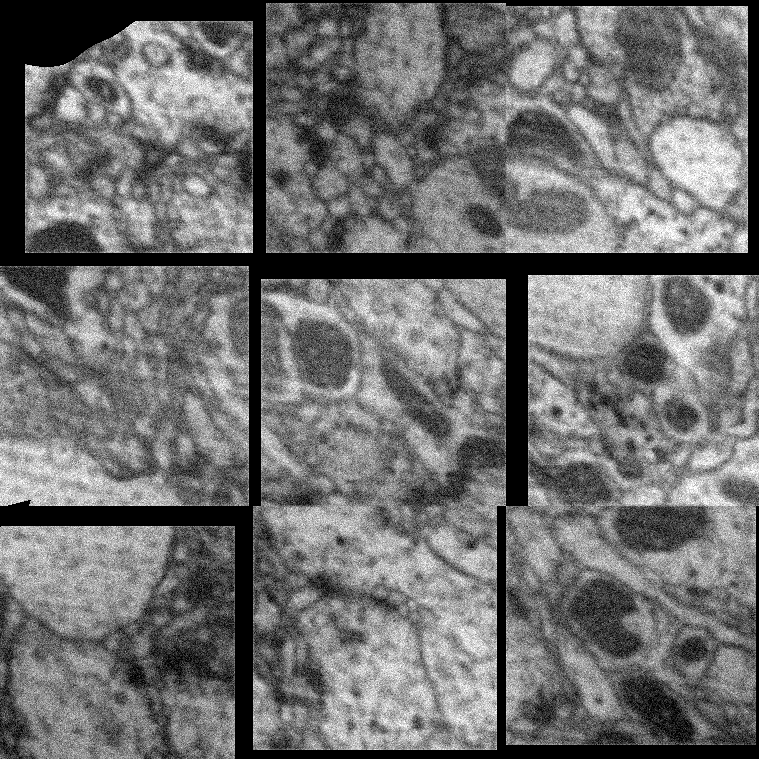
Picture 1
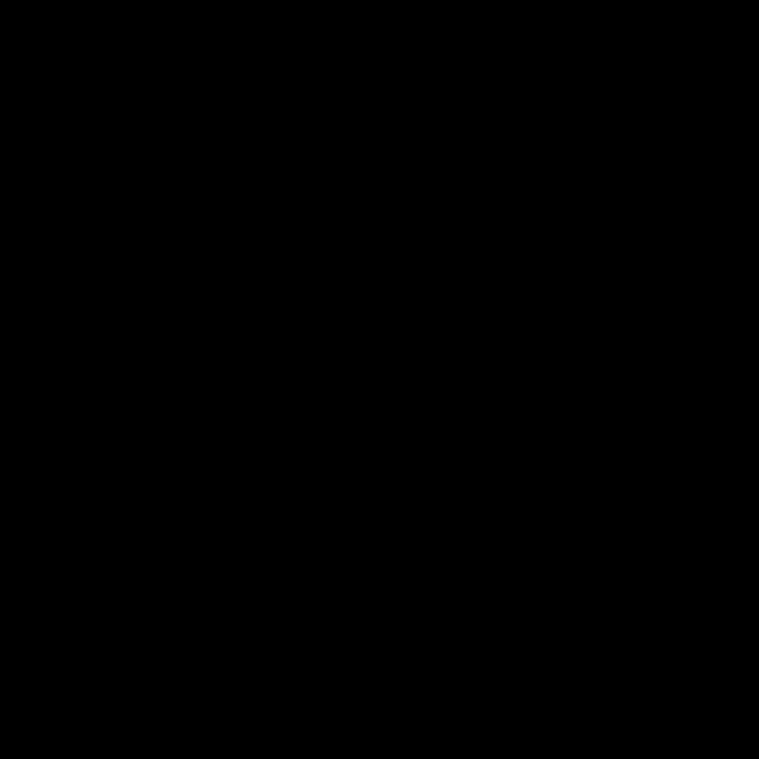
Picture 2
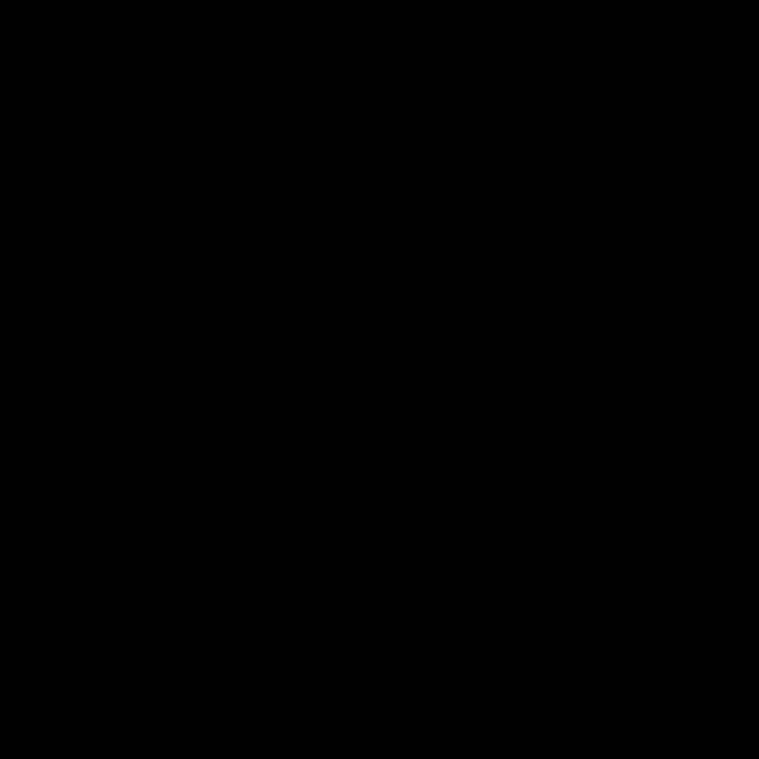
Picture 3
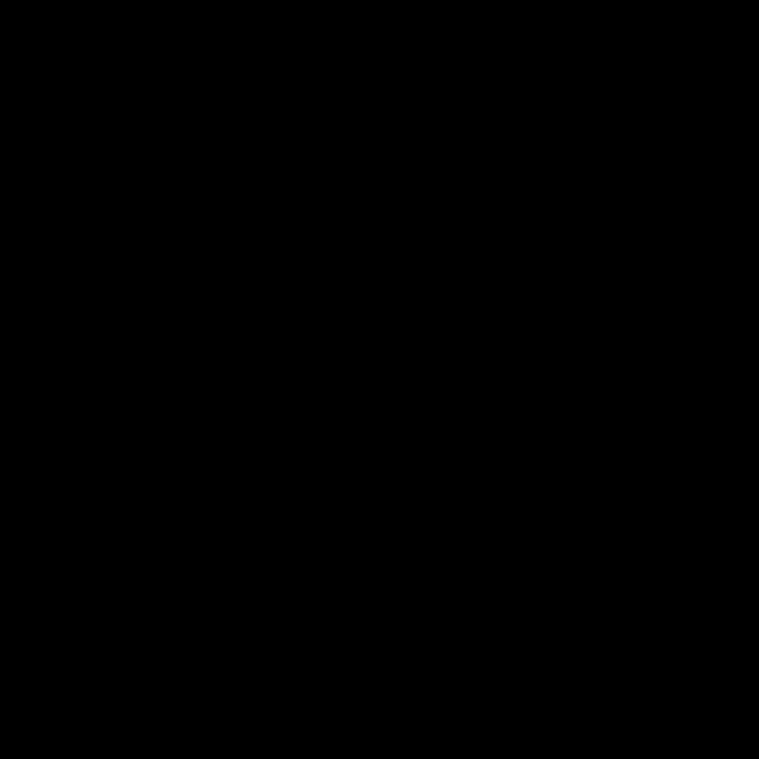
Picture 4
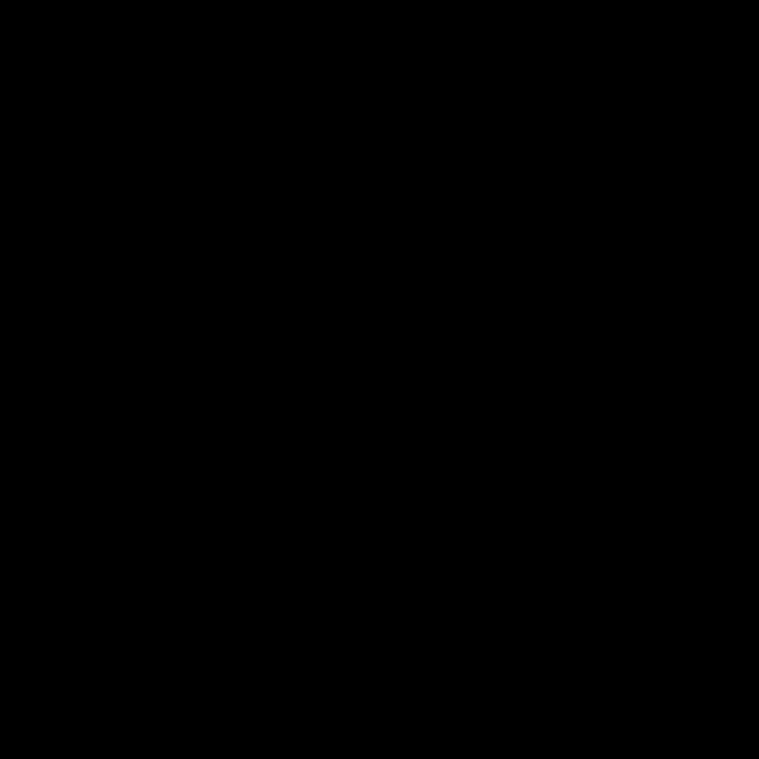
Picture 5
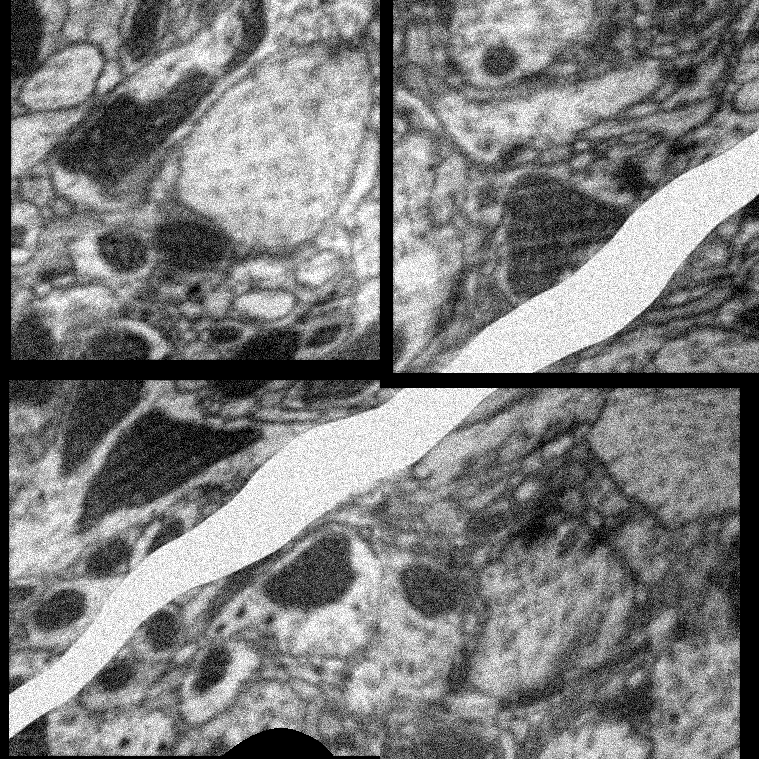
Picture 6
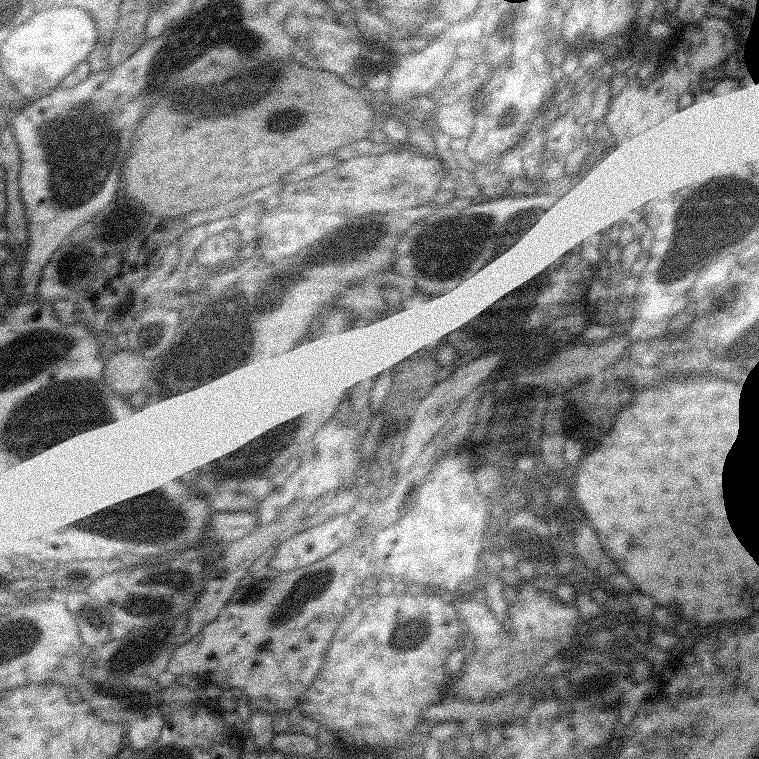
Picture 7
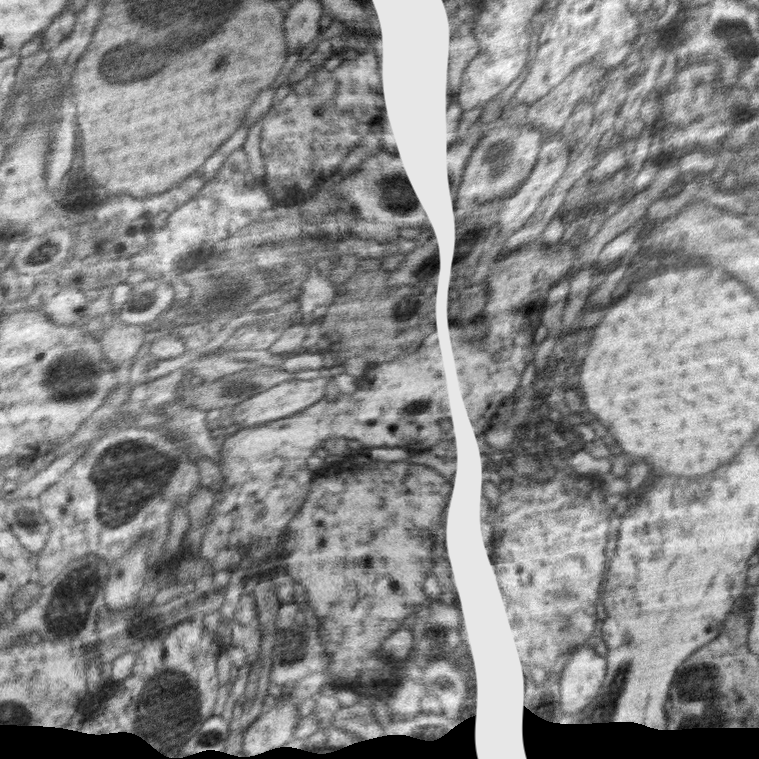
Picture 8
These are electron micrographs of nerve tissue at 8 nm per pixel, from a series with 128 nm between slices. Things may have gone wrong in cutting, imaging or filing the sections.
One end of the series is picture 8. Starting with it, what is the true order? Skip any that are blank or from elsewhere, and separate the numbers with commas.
8, 1, 7, 6

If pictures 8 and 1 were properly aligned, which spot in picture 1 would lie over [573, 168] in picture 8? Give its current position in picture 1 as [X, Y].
[175, 342]

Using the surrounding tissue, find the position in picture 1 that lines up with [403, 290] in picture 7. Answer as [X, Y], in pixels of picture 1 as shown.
[345, 403]

